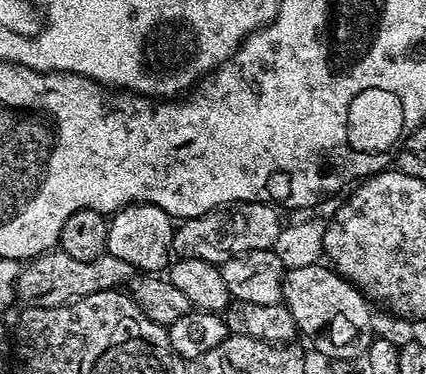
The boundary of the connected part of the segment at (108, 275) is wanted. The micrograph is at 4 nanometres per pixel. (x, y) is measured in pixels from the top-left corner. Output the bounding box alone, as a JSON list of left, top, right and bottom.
[16,250,136,308]

